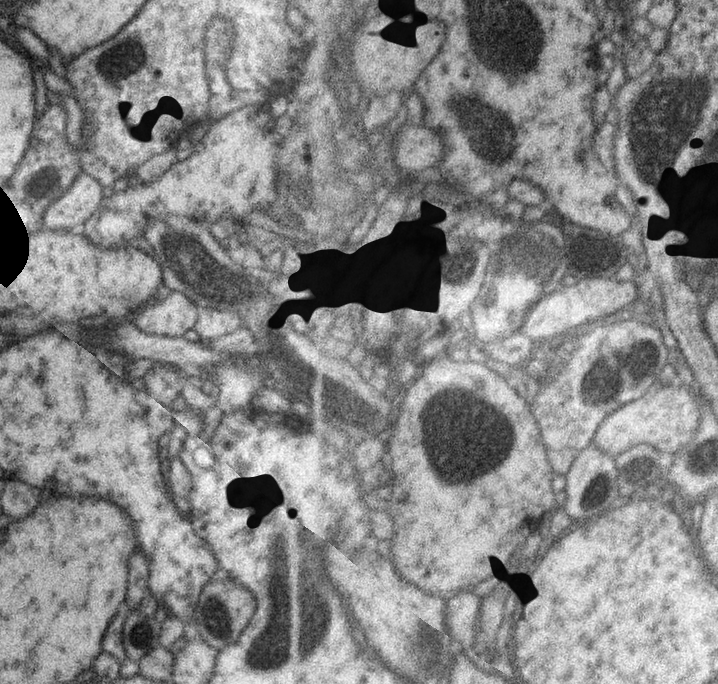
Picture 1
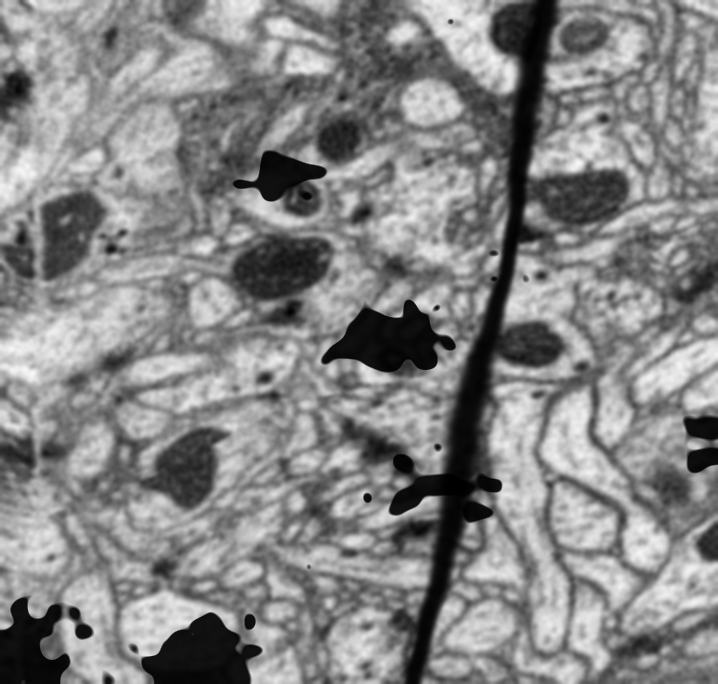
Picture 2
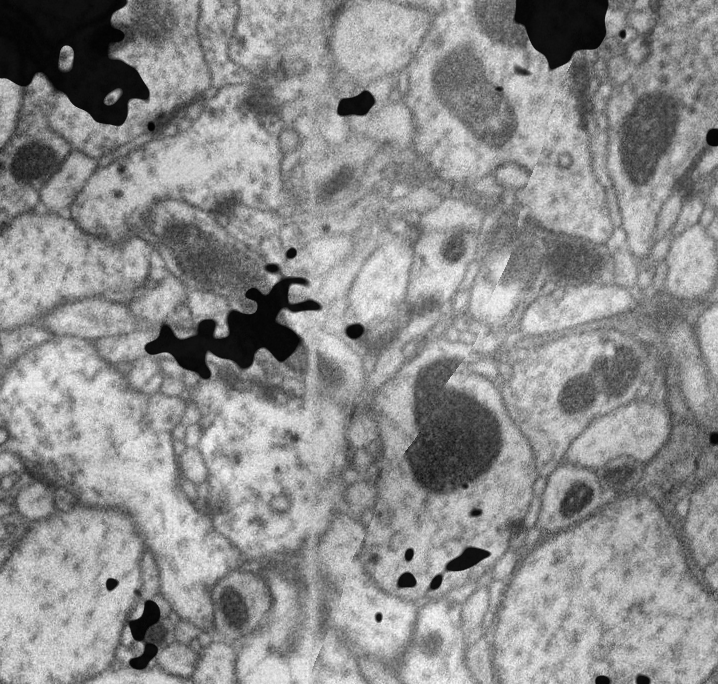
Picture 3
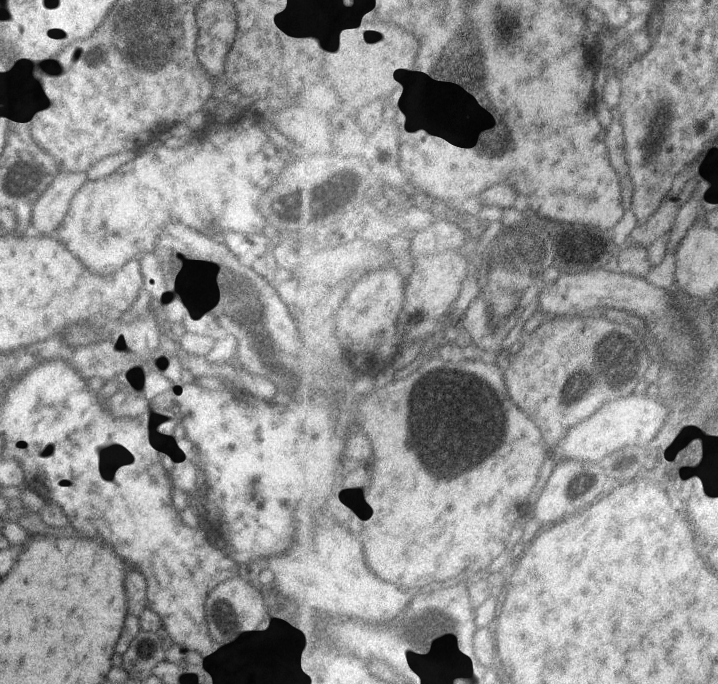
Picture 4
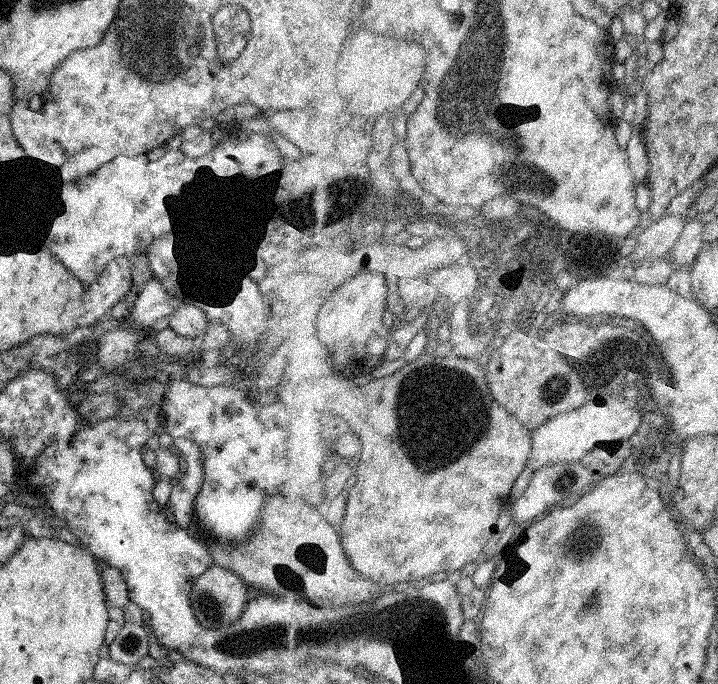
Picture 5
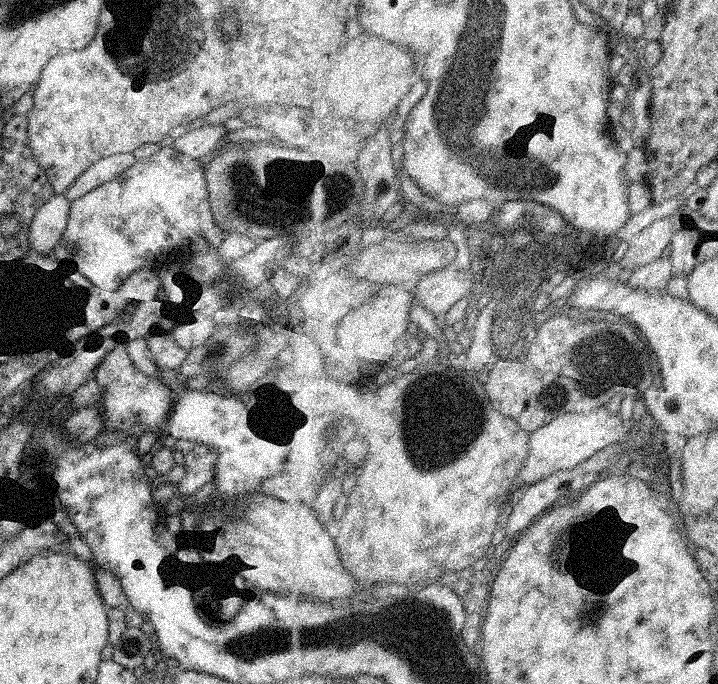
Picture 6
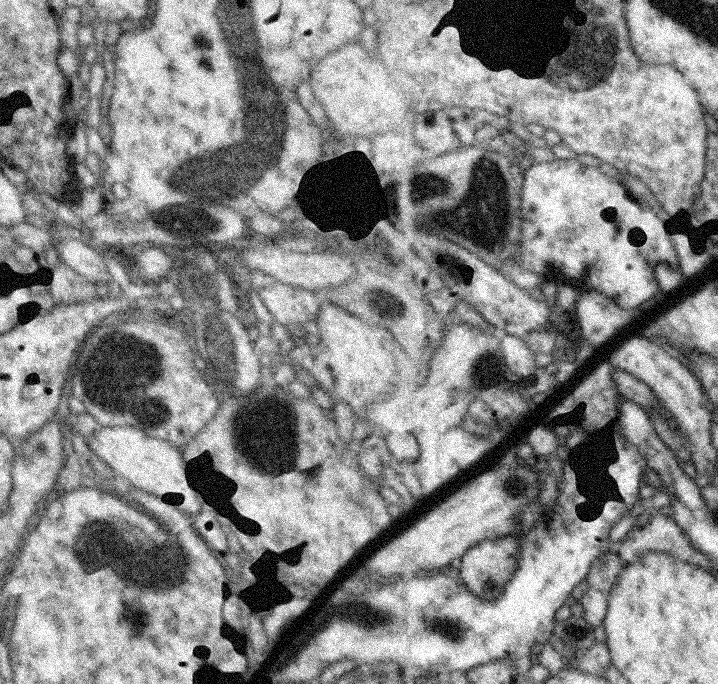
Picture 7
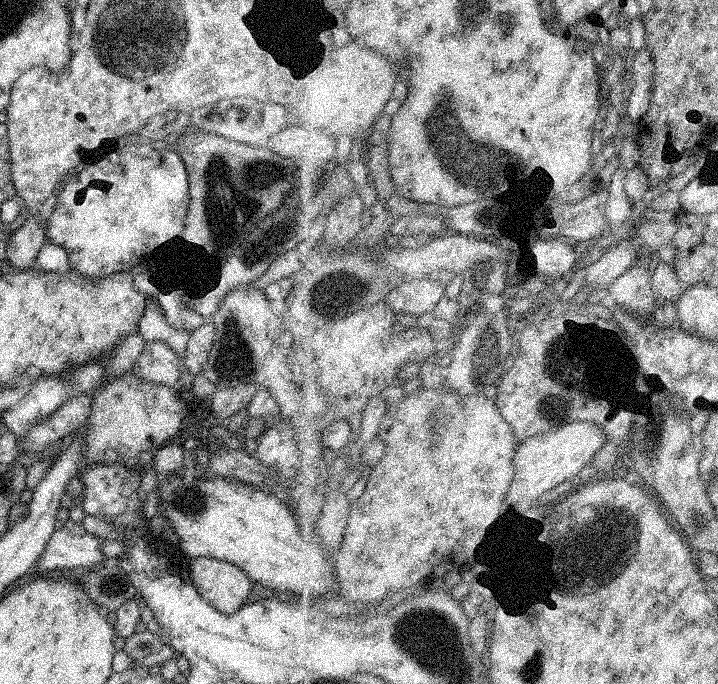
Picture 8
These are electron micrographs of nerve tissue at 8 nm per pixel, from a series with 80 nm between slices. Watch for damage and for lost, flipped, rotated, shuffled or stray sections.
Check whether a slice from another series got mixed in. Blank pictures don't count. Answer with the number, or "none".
2

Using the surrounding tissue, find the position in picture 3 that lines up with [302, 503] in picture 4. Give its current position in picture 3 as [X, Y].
[308, 489]

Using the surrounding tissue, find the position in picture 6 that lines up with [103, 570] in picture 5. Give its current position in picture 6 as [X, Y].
[106, 574]

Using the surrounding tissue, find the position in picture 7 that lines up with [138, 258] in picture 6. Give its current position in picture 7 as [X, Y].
[594, 277]

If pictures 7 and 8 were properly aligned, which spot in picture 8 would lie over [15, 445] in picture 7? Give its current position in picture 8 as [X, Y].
[694, 437]

